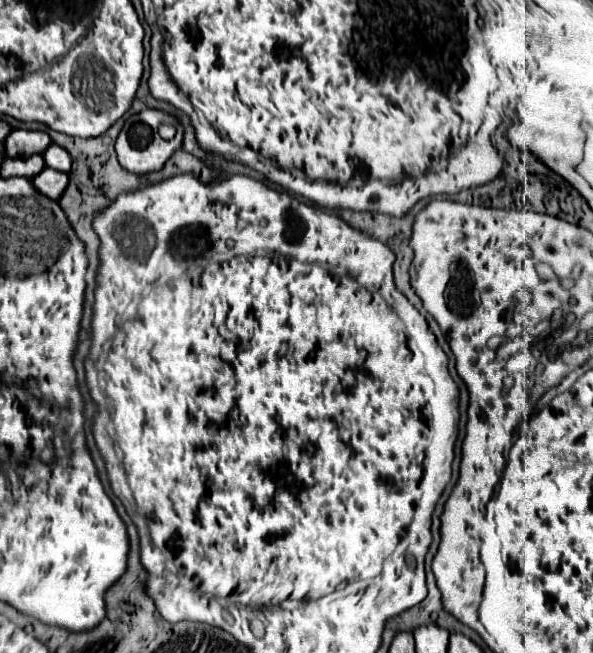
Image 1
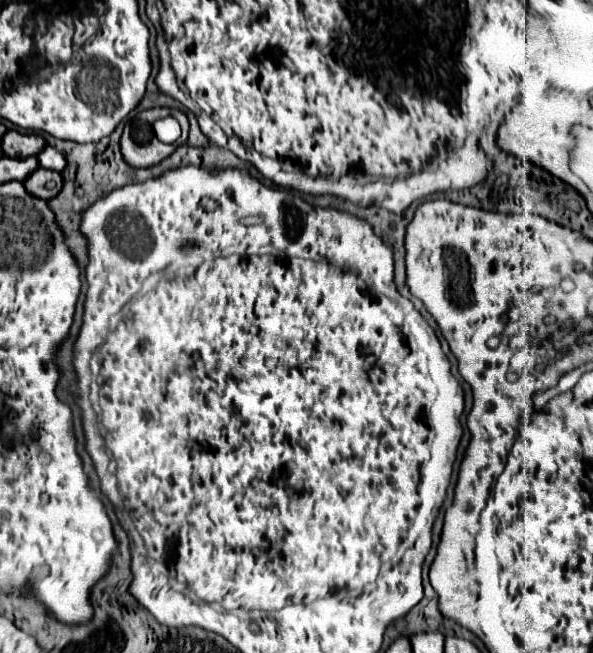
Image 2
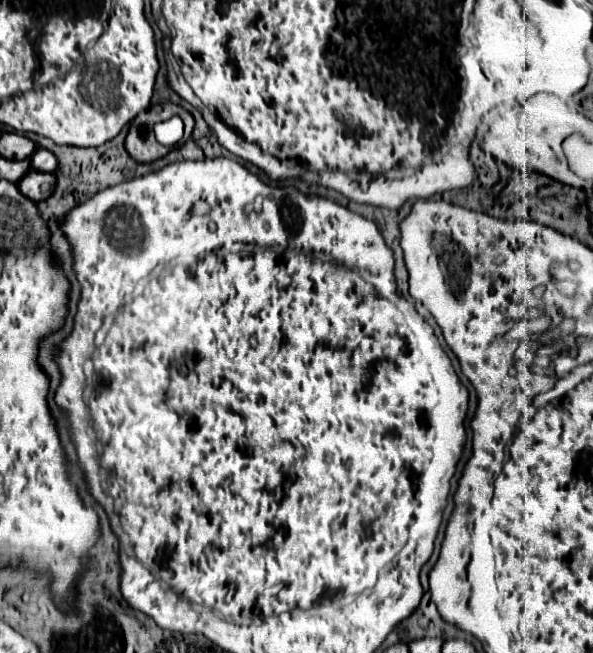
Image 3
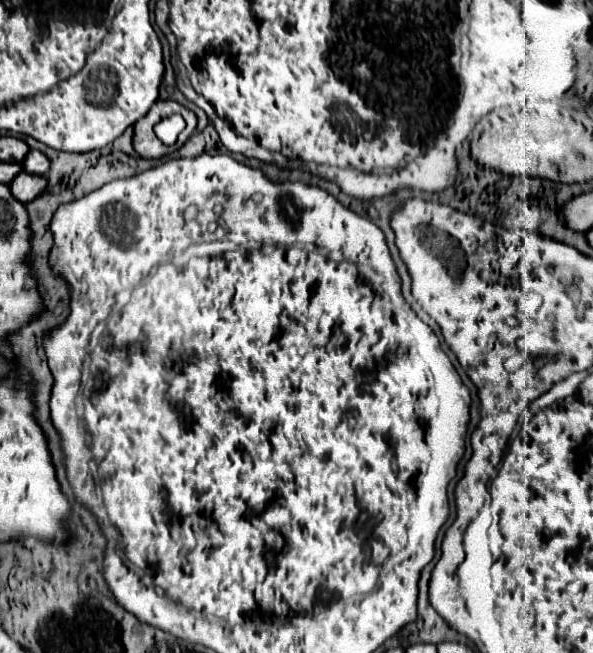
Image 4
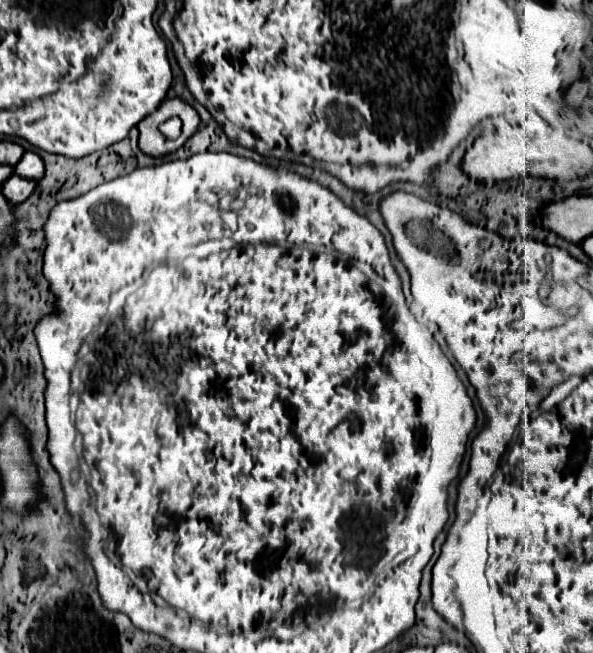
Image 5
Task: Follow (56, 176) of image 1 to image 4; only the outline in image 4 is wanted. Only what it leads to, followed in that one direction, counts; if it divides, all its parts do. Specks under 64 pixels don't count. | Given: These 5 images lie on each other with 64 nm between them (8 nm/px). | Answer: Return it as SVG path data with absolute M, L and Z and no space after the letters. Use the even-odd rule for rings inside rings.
M20 172L10 184L8 184L12 196L16 196L16 200L20 202L28 202L34 200L36 196L40 196L46 188L46 178L40 176L28 176L26 172Z

